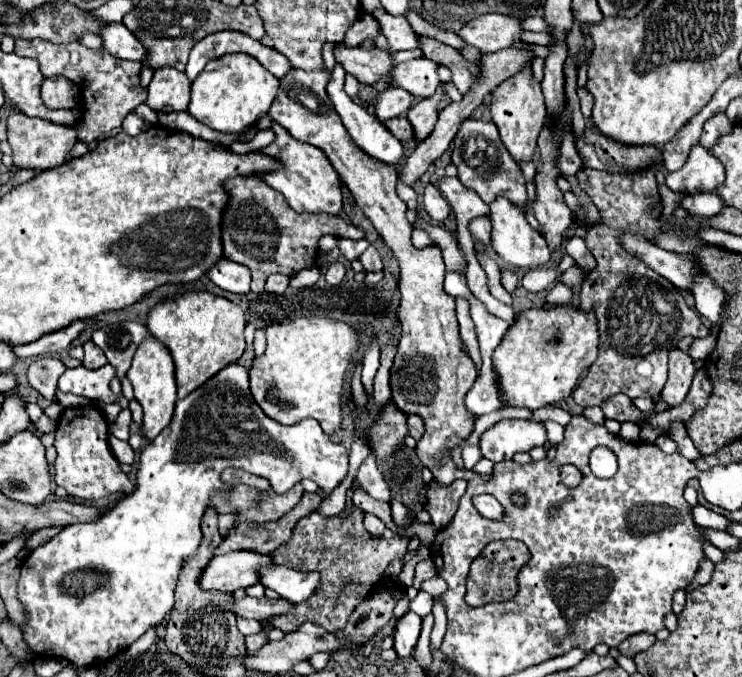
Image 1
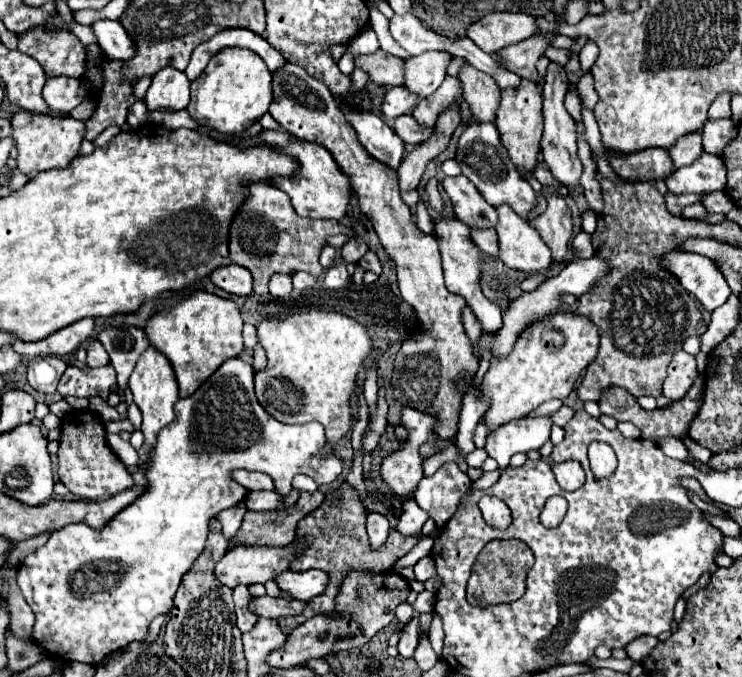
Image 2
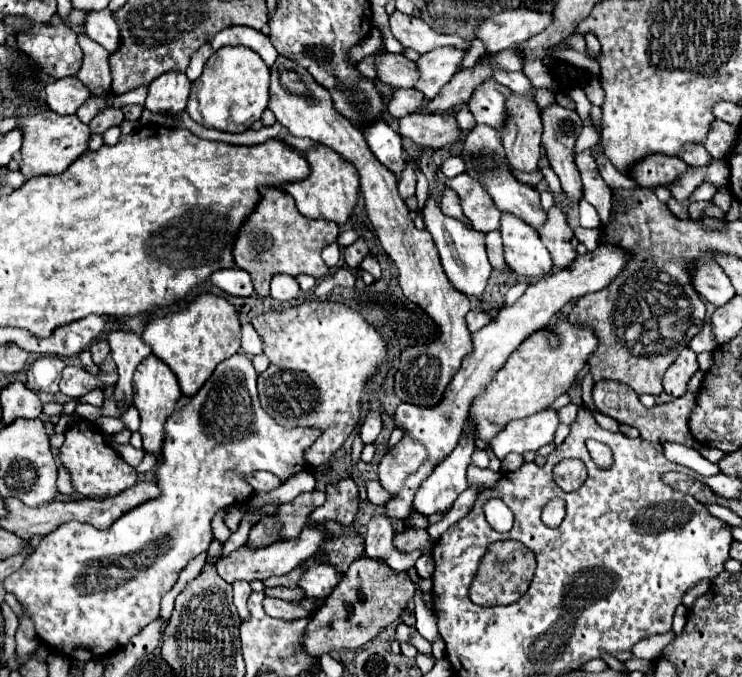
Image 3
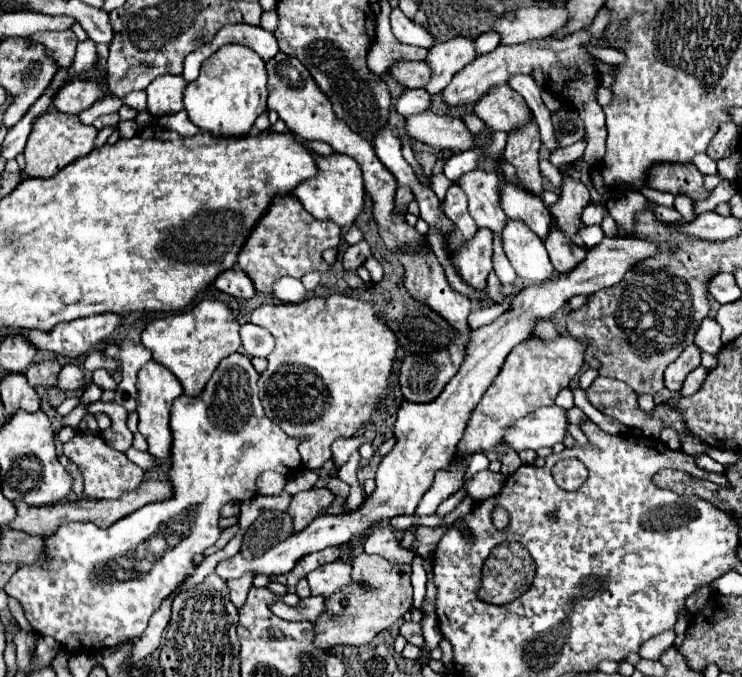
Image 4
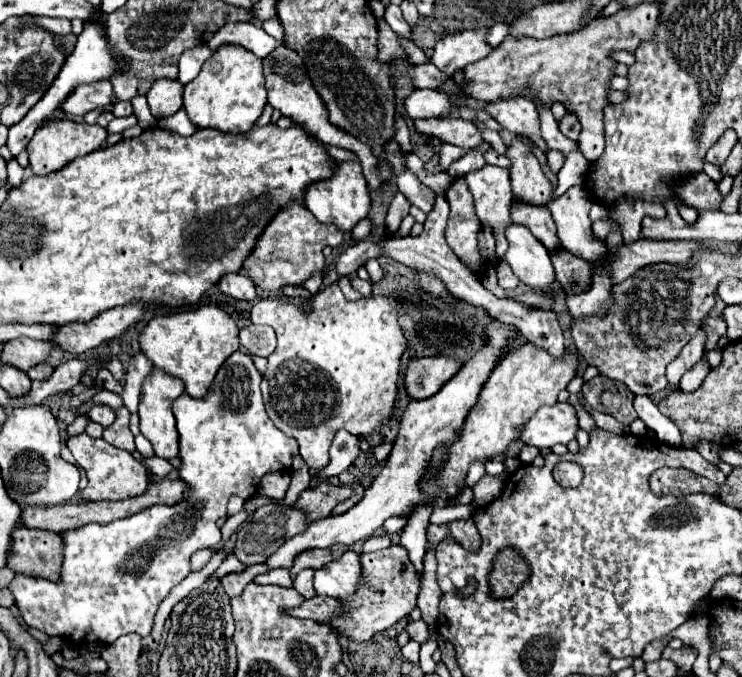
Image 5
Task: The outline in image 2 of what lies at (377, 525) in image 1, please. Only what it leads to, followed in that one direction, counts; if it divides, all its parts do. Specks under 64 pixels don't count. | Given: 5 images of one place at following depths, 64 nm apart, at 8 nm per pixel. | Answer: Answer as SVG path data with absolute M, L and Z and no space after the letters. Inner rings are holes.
M370 512L368 514L368 522L366 522L366 530L368 530L368 536L370 536L372 548L380 548L380 544L384 542L384 538L388 538L390 524L388 524L388 520L382 514Z

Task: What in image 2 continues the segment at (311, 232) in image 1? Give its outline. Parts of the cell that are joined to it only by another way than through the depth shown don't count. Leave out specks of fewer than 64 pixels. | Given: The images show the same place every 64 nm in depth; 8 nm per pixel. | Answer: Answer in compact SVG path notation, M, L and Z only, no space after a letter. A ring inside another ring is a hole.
M252 182L248 184L248 194L240 204L238 212L230 224L230 240L228 252L230 260L238 266L244 266L252 272L254 278L254 294L268 296L268 280L272 274L294 274L294 272L310 272L312 276L322 274L322 266L318 262L320 250L326 246L326 236L346 234L356 236L352 228L342 226L338 220L314 220L302 218L294 212L288 196L280 192L270 182Z

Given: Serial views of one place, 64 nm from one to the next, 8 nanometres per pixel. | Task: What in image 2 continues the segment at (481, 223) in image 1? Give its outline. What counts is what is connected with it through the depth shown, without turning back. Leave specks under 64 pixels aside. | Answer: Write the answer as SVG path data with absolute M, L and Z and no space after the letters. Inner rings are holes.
M470 228L470 238L476 242L488 256L498 256L498 244L496 244L496 230L494 228Z

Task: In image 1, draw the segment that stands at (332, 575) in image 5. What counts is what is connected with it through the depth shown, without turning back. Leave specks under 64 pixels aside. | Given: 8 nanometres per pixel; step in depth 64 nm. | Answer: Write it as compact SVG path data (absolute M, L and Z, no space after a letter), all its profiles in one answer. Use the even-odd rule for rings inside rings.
M278 564L258 568L258 576L260 576L260 584L264 588L276 590L282 598L286 598L294 604L312 596L312 592L316 590L316 584L320 580L320 574L316 574L316 572L298 572L298 570L292 570L286 566L278 566Z

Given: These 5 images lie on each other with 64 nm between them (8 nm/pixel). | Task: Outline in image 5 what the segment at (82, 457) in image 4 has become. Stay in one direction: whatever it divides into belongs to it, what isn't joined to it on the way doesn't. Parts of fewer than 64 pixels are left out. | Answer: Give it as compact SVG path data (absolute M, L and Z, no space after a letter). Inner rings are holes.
M78 434L68 438L66 446L70 448L72 456L76 458L78 466L86 470L88 486L82 490L82 500L124 500L130 496L140 496L148 486L146 468L132 458L130 452L112 448L102 438L90 438L88 434Z

